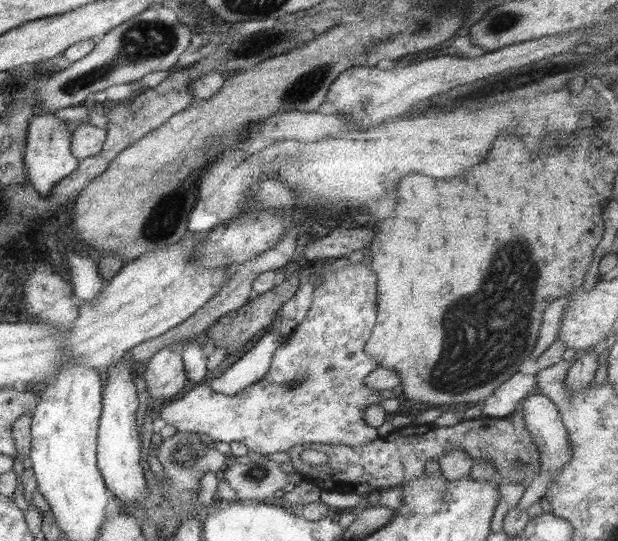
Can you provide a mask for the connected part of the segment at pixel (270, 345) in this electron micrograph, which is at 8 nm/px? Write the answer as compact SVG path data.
M277 331L265 334L232 368L213 379L210 389L231 397L260 381L269 372L274 350L287 342L289 337Z

